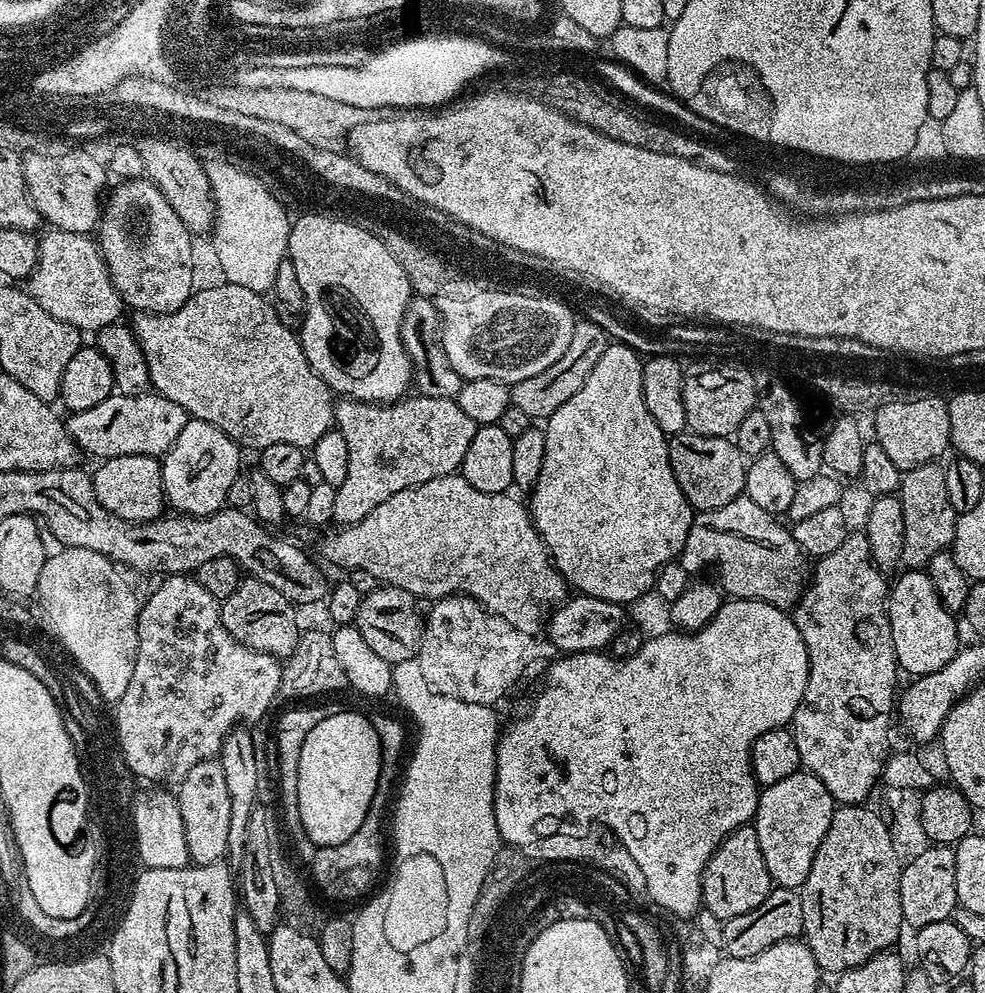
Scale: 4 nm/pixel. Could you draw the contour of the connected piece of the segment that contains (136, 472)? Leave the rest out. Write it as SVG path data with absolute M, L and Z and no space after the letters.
M126 454L110 458L99 465L97 472L91 473L94 494L107 512L112 512L122 520L147 522L161 519L166 508L164 498L164 470L161 461L154 456Z

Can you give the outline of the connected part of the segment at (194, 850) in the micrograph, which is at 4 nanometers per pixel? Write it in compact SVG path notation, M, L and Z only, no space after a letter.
M219 759L198 762L198 766L194 766L194 770L190 770L190 774L180 781L175 795L181 808L187 859L193 865L223 861L230 834L230 790L226 790L226 777L222 774Z

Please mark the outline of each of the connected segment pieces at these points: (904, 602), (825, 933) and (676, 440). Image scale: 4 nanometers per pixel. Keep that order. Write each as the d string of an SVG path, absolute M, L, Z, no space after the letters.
M904 570L900 574L896 581L891 581L886 601L899 671L909 672L912 678L934 674L934 670L942 670L942 666L946 666L962 647L960 632L956 629L957 617L942 606L938 590L934 590L934 582L930 582L927 571Z
M842 804L832 815L830 830L814 854L814 866L810 866L810 878L800 887L803 939L814 954L816 964L825 973L848 972L854 966L864 964L871 956L889 951L897 943L904 915L900 901L900 870L902 856L892 841L889 821L884 820L864 804Z
M685 430L679 432L677 436L668 437L668 453L674 478L678 478L678 486L682 486L682 494L686 494L686 502L690 502L690 506L696 512L718 510L726 506L726 502L734 502L734 498L744 495L748 464L744 453L738 450L735 439L726 436L703 436L697 432Z

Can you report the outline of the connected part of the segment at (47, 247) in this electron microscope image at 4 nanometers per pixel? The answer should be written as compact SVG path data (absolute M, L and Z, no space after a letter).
M52 228L38 240L38 262L32 275L26 281L28 295L46 310L46 314L54 314L54 318L62 318L70 326L80 329L84 334L95 334L102 326L110 326L121 319L120 311L125 311L126 305L121 300L118 290L108 273L104 255L100 253L99 243L91 235L82 232L67 232Z

